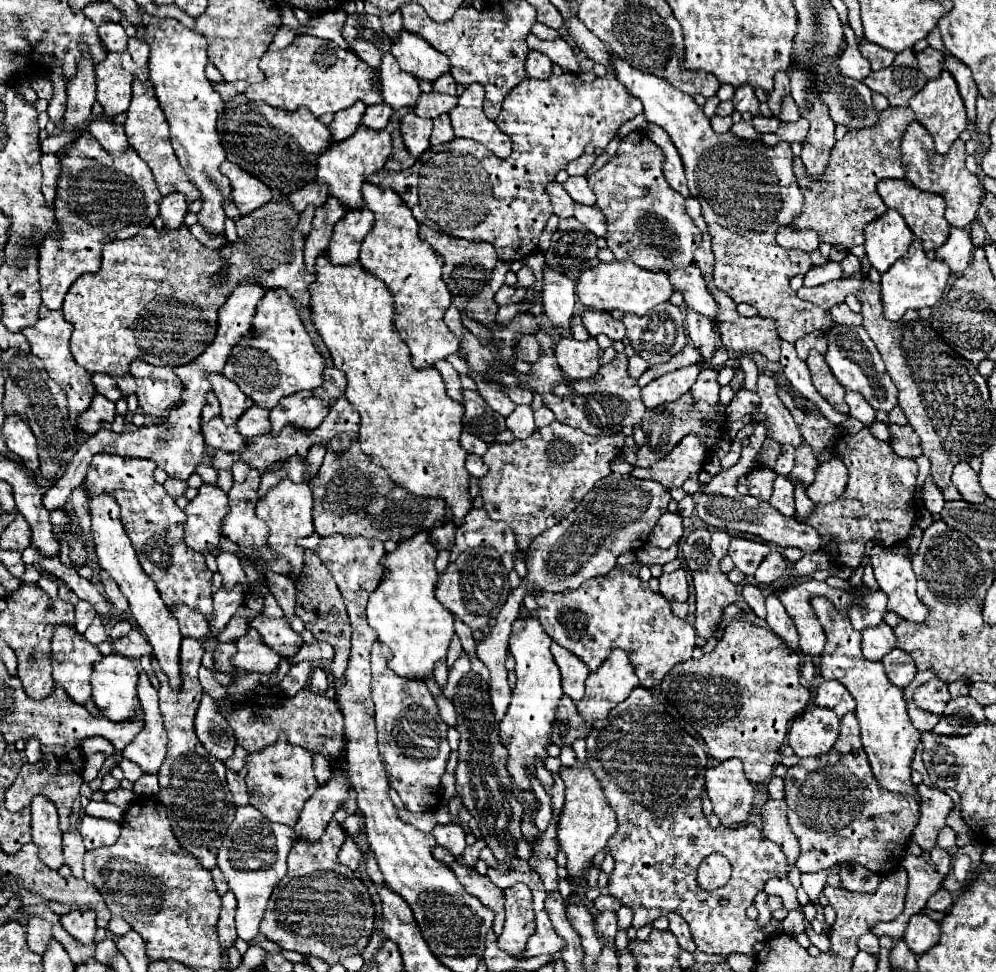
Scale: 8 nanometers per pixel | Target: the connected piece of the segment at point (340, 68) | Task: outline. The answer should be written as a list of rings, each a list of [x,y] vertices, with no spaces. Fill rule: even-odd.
[[[300,35],[290,47],[280,51],[266,51],[260,59],[260,69],[266,79],[256,85],[248,85],[246,97],[250,101],[264,101],[278,109],[308,107],[314,115],[338,113],[352,107],[356,101],[364,105],[383,103],[376,89],[376,71],[370,65],[360,63],[350,49],[342,49],[334,41],[318,39],[312,35]]]

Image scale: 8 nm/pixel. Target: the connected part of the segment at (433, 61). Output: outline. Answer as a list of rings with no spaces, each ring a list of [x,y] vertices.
[[[406,29],[392,39],[390,53],[406,73],[412,73],[424,81],[434,81],[450,71],[448,57],[444,57],[444,53],[434,51],[424,39],[414,33],[406,33]]]

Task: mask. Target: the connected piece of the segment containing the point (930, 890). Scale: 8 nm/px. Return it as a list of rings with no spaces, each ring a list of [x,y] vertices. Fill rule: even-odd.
[[[906,853],[902,867],[908,871],[908,893],[902,915],[910,919],[914,913],[920,913],[926,907],[928,897],[942,887],[944,877],[934,871],[924,857],[912,857],[910,853]]]

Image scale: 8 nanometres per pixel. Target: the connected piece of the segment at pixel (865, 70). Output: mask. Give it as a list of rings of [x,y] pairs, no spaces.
[[[850,27],[844,29],[844,35],[848,39],[848,49],[838,59],[838,73],[842,77],[862,81],[870,73],[870,61],[860,55],[860,51],[858,51],[858,47],[854,43],[854,31]]]

